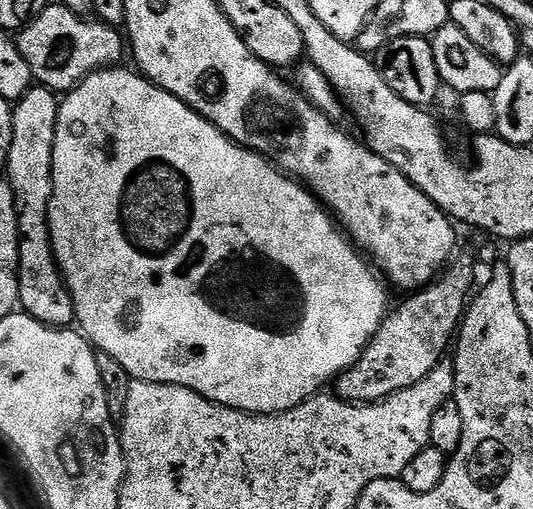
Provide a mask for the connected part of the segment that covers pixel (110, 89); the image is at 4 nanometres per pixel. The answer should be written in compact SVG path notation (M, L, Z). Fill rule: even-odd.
M108 66L91 72L62 97L57 114L48 226L59 271L75 304L78 331L98 351L113 354L132 380L185 386L214 404L236 408L239 412L274 416L303 404L311 396L320 395L327 383L328 387L339 373L361 358L367 343L383 324L389 303L380 273L364 259L360 249L349 242L330 211L300 181L279 171L266 156L258 156L233 142L213 122L181 102L181 98L161 90L138 71L123 67Z

